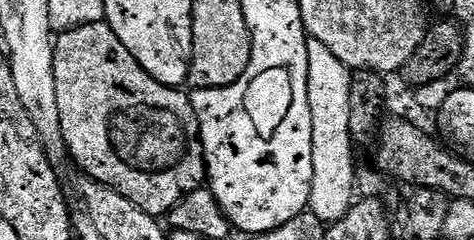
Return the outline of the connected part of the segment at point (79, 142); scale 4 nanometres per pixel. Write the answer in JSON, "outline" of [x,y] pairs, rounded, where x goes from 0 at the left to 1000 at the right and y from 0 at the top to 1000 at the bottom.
{"outline":[[[219,92],[177,100],[165,117],[152,117],[148,133],[127,138],[112,192],[112,238],[116,242],[116,408],[124,408],[124,525],[133,542],[137,625],[143,663],[156,667],[179,713],[177,729],[186,746],[243,792],[243,808],[259,808],[259,825],[268,825],[268,842],[293,858],[293,875],[302,875],[312,900],[333,908],[354,904],[359,875],[380,833],[395,825],[395,808],[428,779],[437,750],[432,629],[424,604],[428,554],[416,504],[416,467],[407,454],[405,413],[397,396],[388,400],[380,363],[338,350],[325,317],[310,308],[310,292],[302,292],[302,275],[293,275],[293,258],[281,238],[276,208],[268,208],[268,192],[259,192],[259,175],[251,175],[251,142],[243,142],[243,125],[234,125],[230,100]]]}

